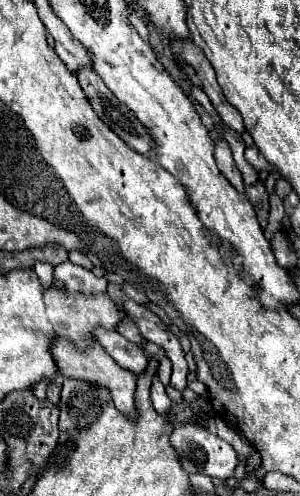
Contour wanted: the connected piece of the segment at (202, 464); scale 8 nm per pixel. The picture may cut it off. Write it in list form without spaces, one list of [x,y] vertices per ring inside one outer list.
[[[172,422],[174,424],[174,432],[170,434],[170,442],[172,448],[176,450],[176,454],[180,456],[180,464],[188,474],[206,474],[210,478],[232,478],[234,476],[234,468],[238,464],[238,454],[236,450],[226,442],[220,440],[220,436],[212,434],[208,428],[202,428],[198,424],[192,422]]]

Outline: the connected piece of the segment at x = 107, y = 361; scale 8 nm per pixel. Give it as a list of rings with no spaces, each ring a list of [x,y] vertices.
[[[56,340],[52,344],[52,356],[62,372],[62,376],[66,378],[76,378],[76,380],[86,380],[86,382],[92,382],[92,384],[98,384],[98,386],[104,386],[110,390],[110,396],[112,396],[112,402],[114,406],[126,414],[130,420],[138,420],[138,410],[136,410],[136,380],[138,376],[122,366],[118,366],[108,354],[106,350],[100,346],[100,344],[94,344],[92,348],[86,348],[86,350],[78,350],[74,344],[70,344],[68,340]]]

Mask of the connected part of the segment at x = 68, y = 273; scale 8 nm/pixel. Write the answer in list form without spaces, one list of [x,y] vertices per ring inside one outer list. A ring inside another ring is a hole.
[[[66,260],[64,264],[54,268],[54,278],[62,280],[68,290],[72,290],[72,292],[80,290],[84,294],[102,292],[102,290],[106,290],[106,284],[108,284],[106,278],[96,278],[90,270],[76,266],[70,260]]]

